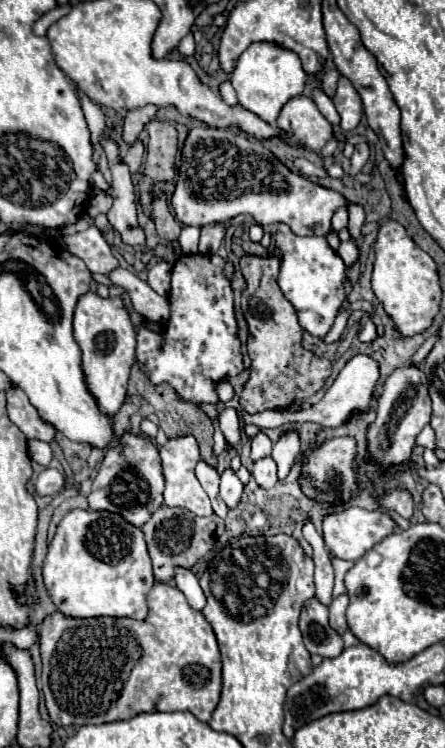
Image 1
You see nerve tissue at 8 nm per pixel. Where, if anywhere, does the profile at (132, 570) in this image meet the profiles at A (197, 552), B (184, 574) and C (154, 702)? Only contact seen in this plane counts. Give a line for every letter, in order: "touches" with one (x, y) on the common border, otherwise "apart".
A: touches (148, 553)
B: apart
C: touches (112, 615)

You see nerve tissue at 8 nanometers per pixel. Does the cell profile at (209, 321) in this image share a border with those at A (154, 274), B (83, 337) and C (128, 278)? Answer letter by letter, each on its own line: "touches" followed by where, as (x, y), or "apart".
A: touches (170, 280)
B: touches (136, 344)
C: touches (169, 308)

